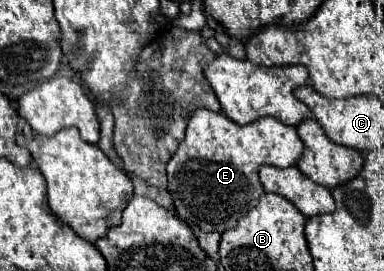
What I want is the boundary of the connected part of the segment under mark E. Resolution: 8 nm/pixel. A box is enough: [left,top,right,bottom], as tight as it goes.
[167,109,303,233]

